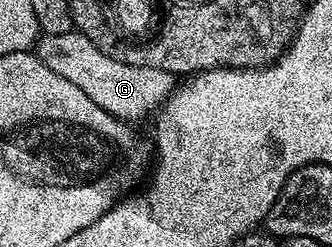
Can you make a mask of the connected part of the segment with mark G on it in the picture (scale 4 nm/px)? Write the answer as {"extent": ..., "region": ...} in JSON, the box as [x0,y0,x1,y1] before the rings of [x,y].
{"extent":[34,32,174,124],"region":[[[78,32],[70,34],[44,34],[34,47],[37,58],[50,68],[50,72],[58,72],[62,80],[70,80],[98,104],[106,112],[129,124],[136,124],[139,118],[155,115],[160,107],[168,101],[174,89],[174,75],[162,68],[146,68],[138,64],[122,64],[122,60],[114,60],[106,56],[86,36]]]}

